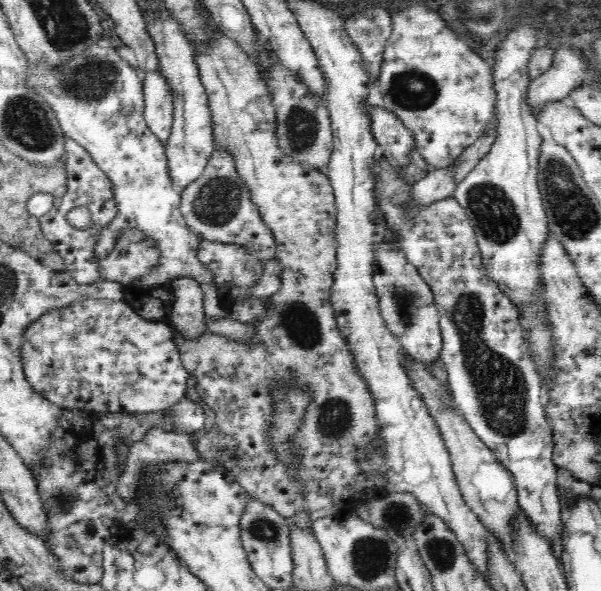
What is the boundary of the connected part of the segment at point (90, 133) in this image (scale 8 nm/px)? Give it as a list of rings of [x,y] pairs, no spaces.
[[[93,44],[82,54],[68,57],[55,68],[39,62],[28,67],[29,89],[39,94],[55,112],[56,118],[62,127],[63,134],[73,139],[79,146],[84,147],[101,168],[101,171],[111,180],[118,214],[99,232],[94,254],[98,259],[111,253],[117,238],[123,230],[129,228],[140,229],[150,237],[158,247],[159,261],[138,279],[138,283],[124,286],[124,300],[130,304],[139,317],[153,322],[168,322],[174,306],[171,296],[172,284],[175,279],[189,277],[194,279],[204,294],[204,317],[206,319],[221,319],[228,315],[221,303],[222,296],[214,282],[214,275],[199,261],[199,236],[193,233],[187,225],[186,219],[180,210],[181,194],[171,183],[168,172],[166,146],[148,128],[144,120],[144,87],[140,70],[133,68],[118,54],[118,48],[100,47]]]

